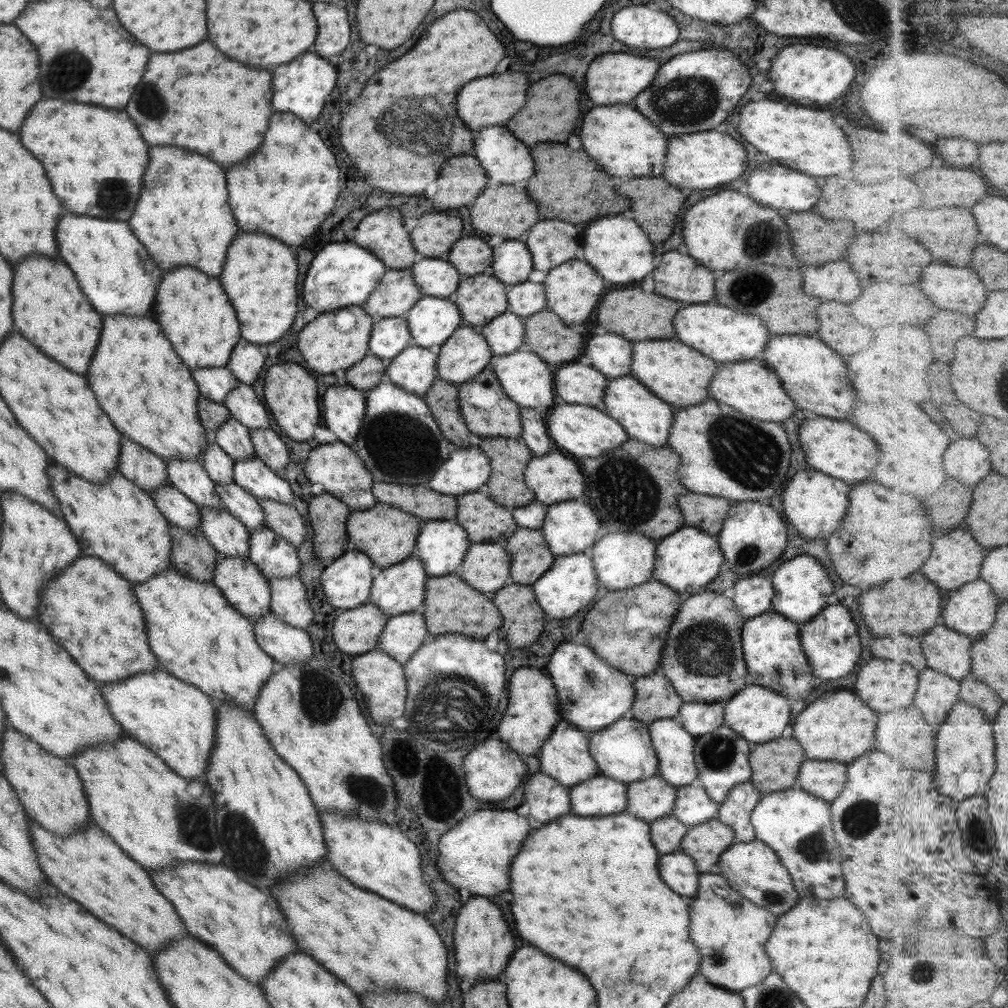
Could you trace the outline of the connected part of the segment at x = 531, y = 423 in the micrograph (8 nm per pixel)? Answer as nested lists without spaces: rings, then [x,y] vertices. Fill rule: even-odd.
[[[519,408],[520,436],[533,457],[543,456],[553,448],[545,428],[546,413],[532,408]]]

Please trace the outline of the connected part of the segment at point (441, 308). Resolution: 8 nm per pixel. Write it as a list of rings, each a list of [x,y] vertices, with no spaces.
[[[421,296],[404,316],[411,344],[429,348],[443,344],[461,324],[456,304],[447,299]]]

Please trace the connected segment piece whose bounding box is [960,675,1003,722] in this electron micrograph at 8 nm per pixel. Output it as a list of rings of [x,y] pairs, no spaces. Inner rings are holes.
[[[967,676],[961,682],[960,699],[975,707],[983,708],[983,712],[987,716],[987,722],[995,722],[995,718],[997,718],[997,714],[1003,706],[1003,700],[985,682],[977,680],[975,676]]]

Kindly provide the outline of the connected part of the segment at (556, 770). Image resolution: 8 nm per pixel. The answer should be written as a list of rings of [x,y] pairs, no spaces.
[[[559,719],[553,726],[551,734],[547,736],[543,746],[539,748],[539,768],[547,776],[555,779],[559,784],[570,788],[578,782],[587,780],[599,774],[595,761],[588,753],[587,734],[576,729],[571,723]]]

